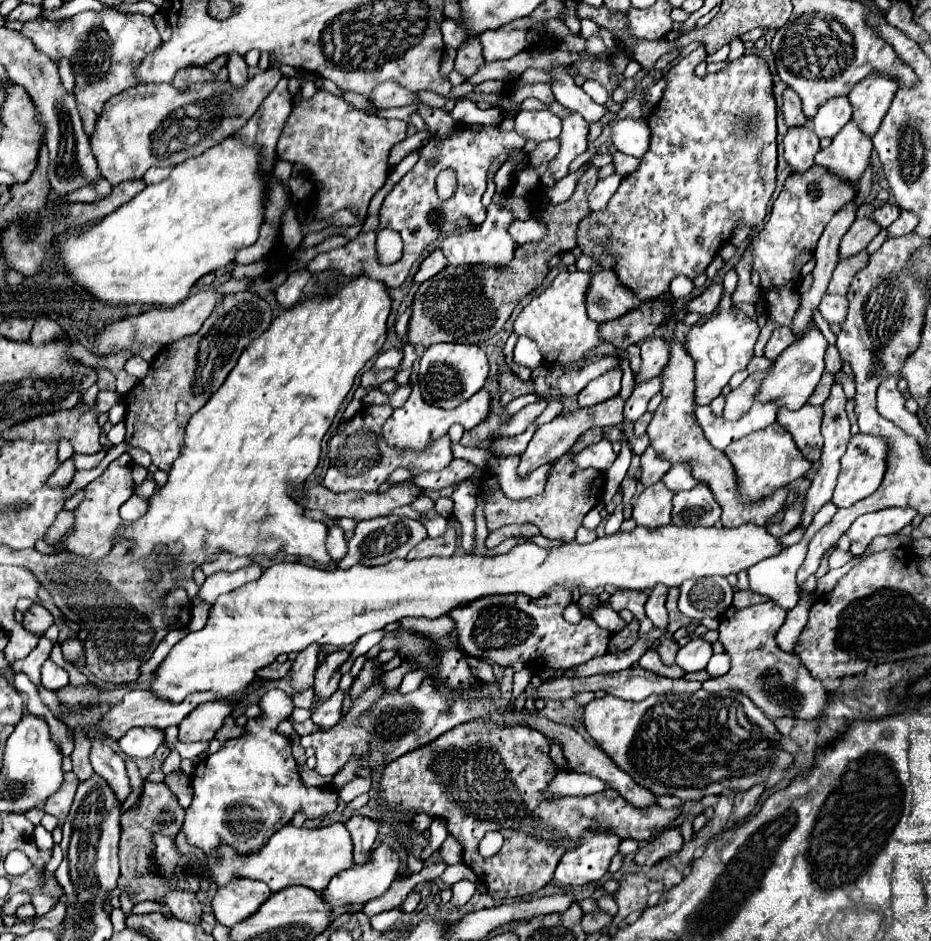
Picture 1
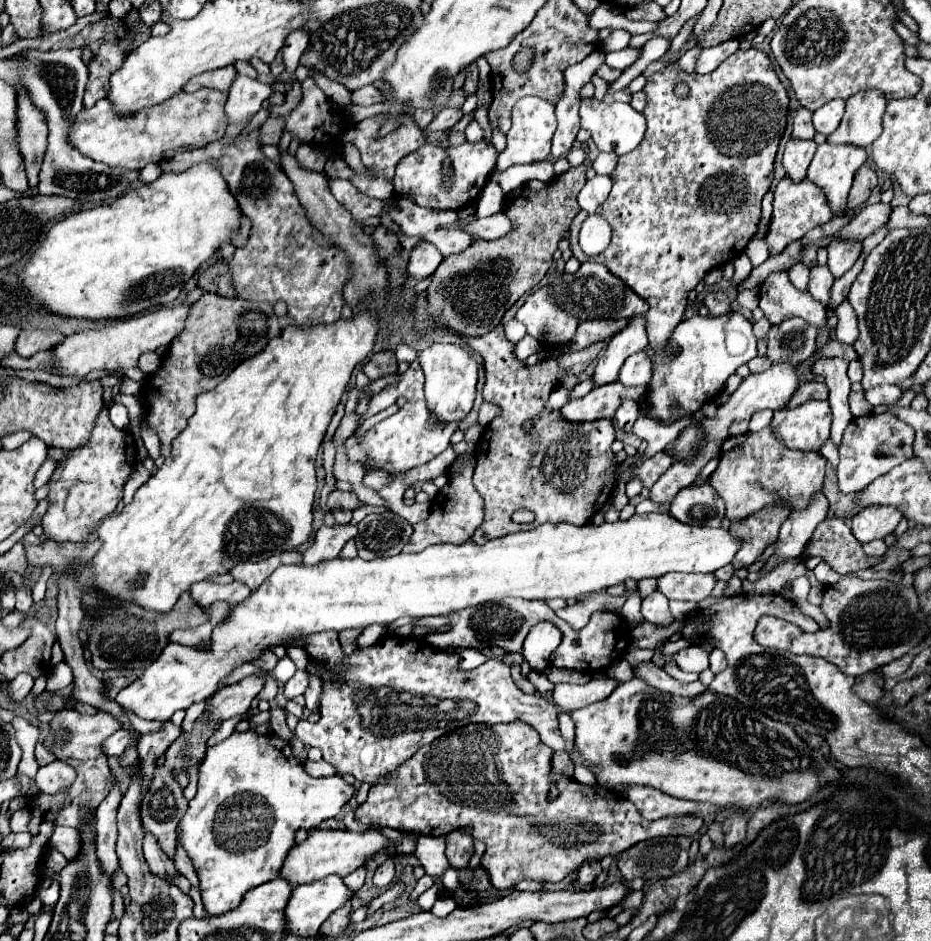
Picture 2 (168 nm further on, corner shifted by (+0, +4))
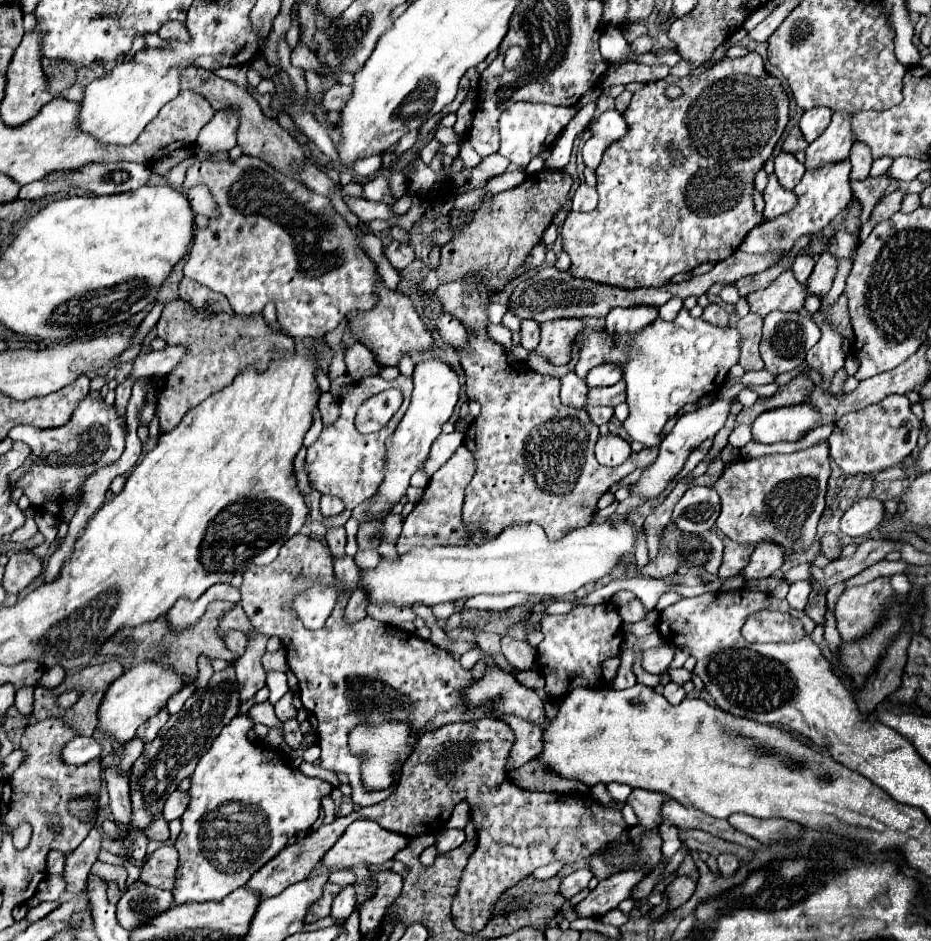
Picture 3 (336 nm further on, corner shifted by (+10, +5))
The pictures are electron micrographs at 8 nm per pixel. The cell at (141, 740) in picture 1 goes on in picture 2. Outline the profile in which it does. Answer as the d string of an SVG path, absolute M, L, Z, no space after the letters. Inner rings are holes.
M119 729L103 743L103 753L105 755L121 755L123 751L127 751L127 747L131 747L131 743L135 743L135 735L131 735L131 731Z

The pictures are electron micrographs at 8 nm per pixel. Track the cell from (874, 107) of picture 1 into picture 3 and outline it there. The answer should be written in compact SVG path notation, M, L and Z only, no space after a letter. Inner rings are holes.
M835 112L827 130L815 142L811 142L809 148L805 150L805 154L807 154L805 168L815 170L817 166L847 160L851 146L853 146L851 114Z

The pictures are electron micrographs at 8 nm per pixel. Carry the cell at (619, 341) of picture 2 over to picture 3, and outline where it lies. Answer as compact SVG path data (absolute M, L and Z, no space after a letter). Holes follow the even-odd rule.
M631 306L631 308L613 308L607 314L605 330L609 334L635 334L649 326L659 316L659 308L653 306Z

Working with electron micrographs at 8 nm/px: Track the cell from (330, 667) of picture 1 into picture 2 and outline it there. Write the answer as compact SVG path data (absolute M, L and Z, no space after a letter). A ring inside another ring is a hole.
M347 629L347 631L341 631L339 633L339 641L341 641L341 649L345 655L351 655L351 651L355 651L355 641L357 641L357 635L361 633L361 629Z

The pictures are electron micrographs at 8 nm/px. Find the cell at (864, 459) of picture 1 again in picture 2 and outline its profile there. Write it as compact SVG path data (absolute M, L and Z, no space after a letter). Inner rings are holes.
M869 413L865 417L853 419L843 433L843 443L839 447L841 463L839 463L839 491L841 493L857 493L873 483L877 477L891 471L895 465L913 457L913 437L915 431L899 421L891 413Z

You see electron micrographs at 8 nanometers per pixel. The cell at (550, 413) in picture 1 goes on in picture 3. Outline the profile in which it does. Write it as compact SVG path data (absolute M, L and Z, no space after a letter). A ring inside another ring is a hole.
M681 308L675 320L665 322L657 318L641 334L609 336L605 330L587 334L579 346L575 374L585 378L593 366L607 362L619 364L627 382L629 406L629 418L623 422L623 428L643 446L659 446L663 426L669 418L685 404L697 402L701 396L713 394L725 384L729 368L739 360L739 344L741 336L735 328L707 324L703 318L691 318L689 311Z

